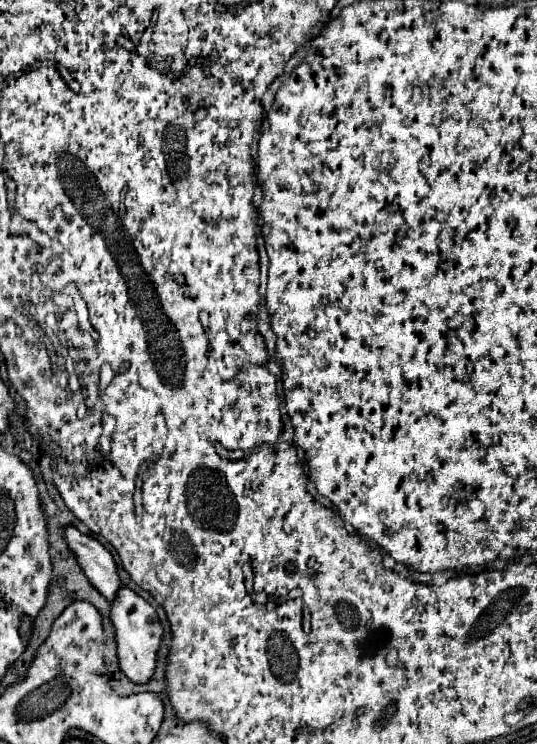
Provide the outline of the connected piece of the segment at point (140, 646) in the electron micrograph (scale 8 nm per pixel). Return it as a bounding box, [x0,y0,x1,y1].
[111,587,163,683]

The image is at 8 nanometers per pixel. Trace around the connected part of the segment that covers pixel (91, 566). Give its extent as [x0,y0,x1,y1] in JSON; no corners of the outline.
[65,527,123,601]

